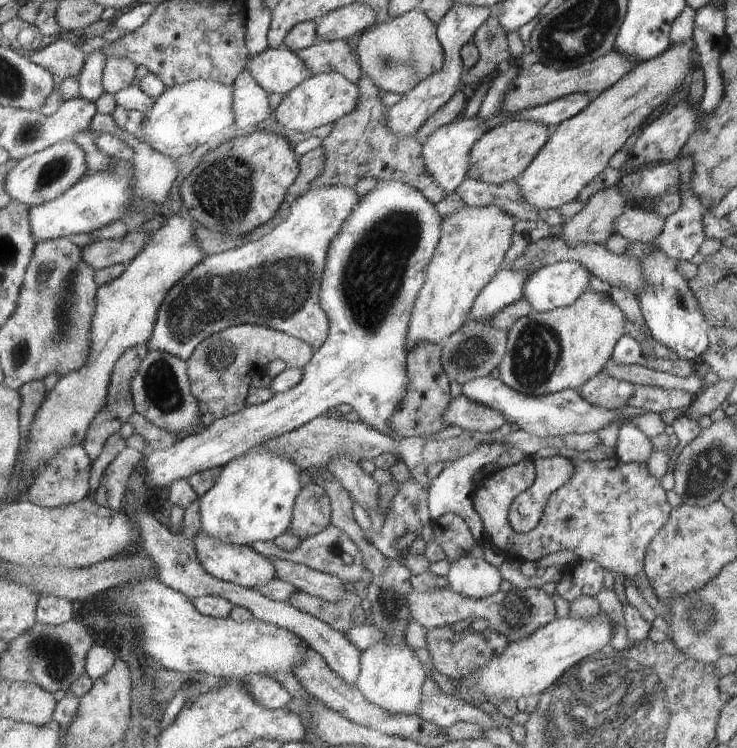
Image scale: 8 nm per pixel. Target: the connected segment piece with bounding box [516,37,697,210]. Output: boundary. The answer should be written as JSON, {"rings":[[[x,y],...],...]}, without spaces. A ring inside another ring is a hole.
{"rings":[[[690,37],[685,42],[673,44],[660,56],[638,63],[616,84],[595,96],[580,114],[553,128],[548,142],[531,165],[516,178],[528,203],[548,210],[573,201],[584,186],[608,167],[610,158],[623,148],[626,140],[652,118],[652,112],[688,80],[689,69],[697,62],[693,58],[694,48],[695,42]]]}

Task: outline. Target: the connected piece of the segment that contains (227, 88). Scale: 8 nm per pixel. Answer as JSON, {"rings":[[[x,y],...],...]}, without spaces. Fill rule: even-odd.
{"rings":[[[196,79],[195,81],[169,88],[157,99],[157,105],[147,114],[147,121],[143,123],[145,140],[155,149],[180,160],[180,156],[194,154],[200,146],[208,144],[214,136],[226,132],[230,126],[238,124],[235,111],[235,86],[218,81]]]}

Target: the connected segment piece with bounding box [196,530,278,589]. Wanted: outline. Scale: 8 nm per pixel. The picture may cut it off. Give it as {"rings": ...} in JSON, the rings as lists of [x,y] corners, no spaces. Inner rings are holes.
{"rings":[[[203,530],[197,536],[196,544],[202,564],[208,569],[208,572],[222,580],[251,589],[259,589],[278,578],[278,573],[276,573],[276,568],[271,559],[254,550],[251,545],[240,546],[225,543],[222,539],[213,537],[207,532],[204,533]]]}

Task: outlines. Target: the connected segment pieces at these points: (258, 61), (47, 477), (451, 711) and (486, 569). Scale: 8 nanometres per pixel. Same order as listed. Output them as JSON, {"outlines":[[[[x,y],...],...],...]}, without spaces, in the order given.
{"outlines":[[[[268,47],[265,53],[249,56],[247,69],[269,93],[288,95],[314,75],[292,51]]],[[[74,445],[60,453],[58,457],[52,457],[33,478],[29,488],[28,500],[48,509],[57,509],[86,499],[92,492],[91,472],[93,460],[83,445]]],[[[430,677],[425,684],[423,708],[421,715],[430,722],[439,724],[444,729],[456,723],[468,721],[481,726],[484,731],[504,726],[497,723],[484,711],[461,701],[454,695],[449,695]]],[[[468,554],[462,560],[452,563],[448,575],[451,586],[468,598],[483,599],[500,590],[502,575],[494,566]]]]}

